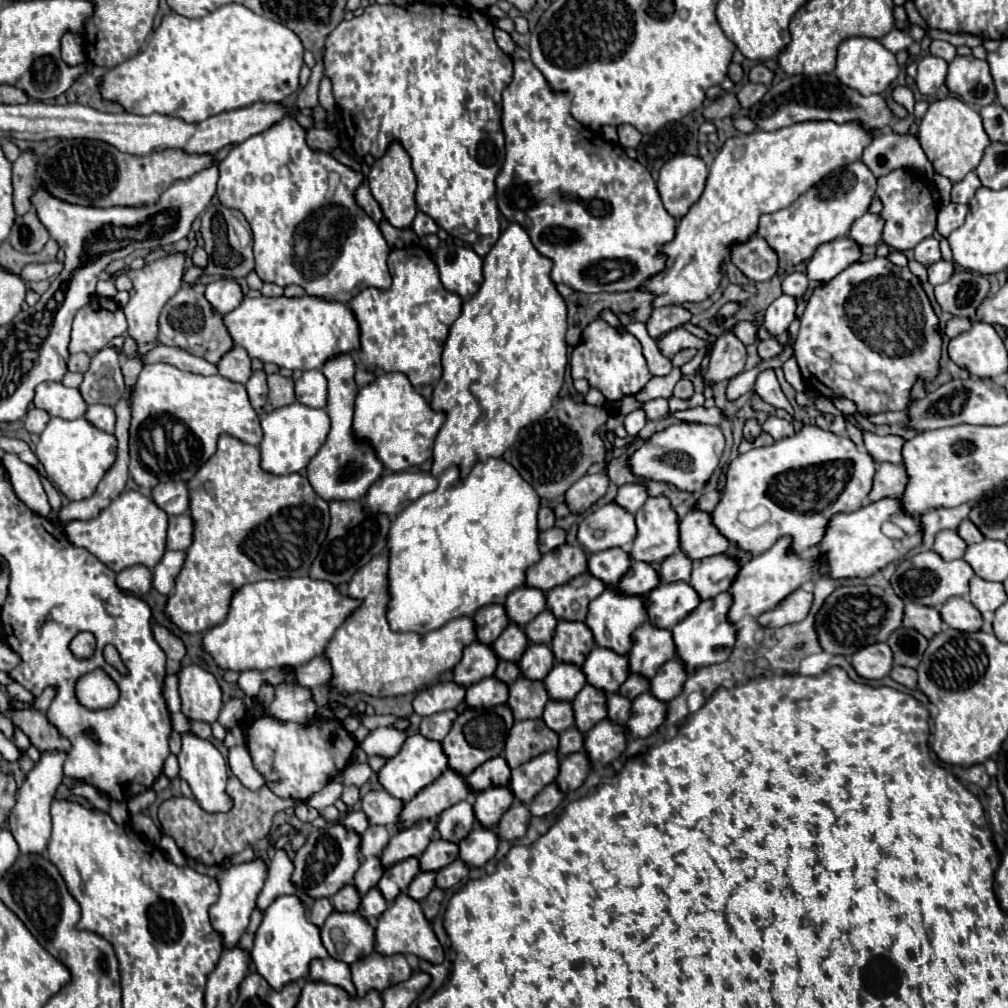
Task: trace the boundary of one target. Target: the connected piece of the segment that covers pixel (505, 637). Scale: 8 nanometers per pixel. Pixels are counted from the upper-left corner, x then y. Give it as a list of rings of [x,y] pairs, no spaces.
[[[508,624],[508,628],[498,636],[498,640],[492,644],[500,660],[514,660],[518,662],[528,648],[528,636],[518,624]]]

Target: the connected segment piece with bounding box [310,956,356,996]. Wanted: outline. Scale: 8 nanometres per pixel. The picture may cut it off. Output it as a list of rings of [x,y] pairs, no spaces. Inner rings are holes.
[[[324,958],[324,960],[314,960],[310,964],[310,980],[322,980],[328,984],[338,984],[346,988],[352,996],[356,994],[352,978],[350,978],[350,966],[346,962],[334,960],[334,958]]]

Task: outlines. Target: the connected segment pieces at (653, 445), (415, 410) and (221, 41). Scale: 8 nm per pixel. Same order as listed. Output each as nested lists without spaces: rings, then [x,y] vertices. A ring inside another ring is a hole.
[[[674,424],[654,434],[640,450],[634,452],[630,468],[636,476],[664,480],[684,492],[700,492],[720,464],[724,452],[724,434],[720,426],[710,424]]]
[[[402,372],[382,374],[370,386],[364,386],[358,392],[354,408],[354,432],[358,438],[372,440],[378,458],[382,464],[392,470],[408,470],[412,466],[424,464],[432,456],[434,438],[444,424],[446,414],[430,408],[428,400],[416,392],[408,376]]]
[[[226,4],[204,18],[184,18],[170,12],[162,18],[160,26],[152,32],[148,44],[140,54],[110,68],[98,82],[104,100],[120,104],[126,112],[134,114],[164,114],[176,116],[184,122],[196,124],[214,114],[252,106],[254,102],[282,102],[298,90],[298,74],[302,68],[302,42],[286,26],[258,16],[242,4]]]

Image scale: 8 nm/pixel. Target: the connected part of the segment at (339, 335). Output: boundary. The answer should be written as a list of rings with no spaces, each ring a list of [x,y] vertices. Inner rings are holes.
[[[318,296],[298,298],[244,298],[244,302],[224,316],[224,324],[234,344],[246,348],[250,358],[272,362],[288,370],[322,368],[326,360],[360,350],[360,326],[348,304]]]

